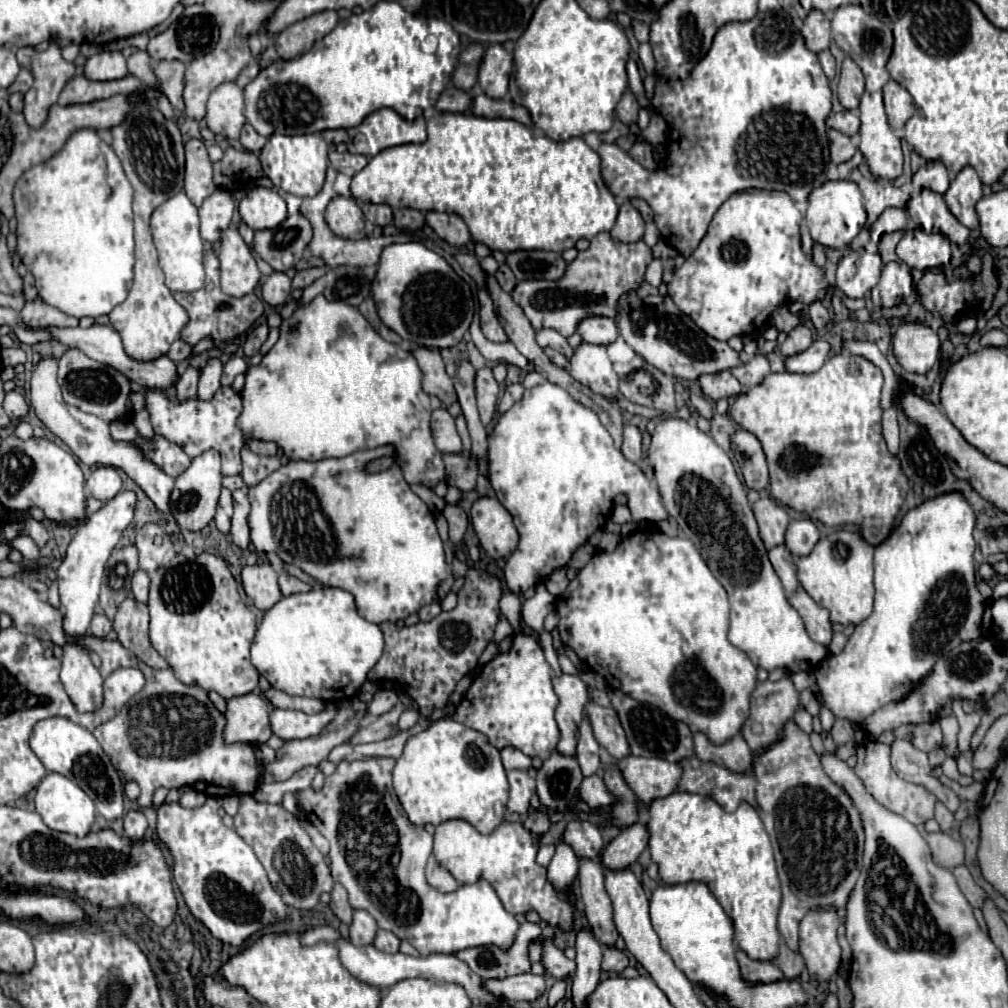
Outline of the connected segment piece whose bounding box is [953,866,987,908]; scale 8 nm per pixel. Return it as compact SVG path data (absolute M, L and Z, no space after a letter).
M957 866L957 868L953 868L953 874L955 874L955 878L957 878L957 884L959 884L961 892L967 896L969 904L971 904L973 908L981 908L983 902L985 902L985 898L987 898L987 894L975 884L973 876L969 874L969 870L967 870L965 866Z

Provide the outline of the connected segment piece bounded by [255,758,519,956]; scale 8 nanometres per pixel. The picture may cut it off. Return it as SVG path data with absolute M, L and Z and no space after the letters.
M367 758L355 762L339 762L335 774L325 778L321 790L313 790L307 780L313 780L313 766L299 770L293 778L281 784L259 786L255 792L257 800L265 802L281 802L283 792L291 792L299 802L303 814L317 826L317 830L331 844L331 876L339 880L349 892L349 904L353 908L367 910L379 928L385 928L399 936L401 940L409 940L421 956L425 954L451 954L471 946L487 946L495 944L501 948L509 948L513 944L513 936L517 932L519 922L513 914L509 914L501 900L497 898L493 886L487 880L477 880L475 884L459 886L455 892L439 892L437 888L427 884L425 864L433 852L433 836L424 827L415 826L405 818L405 810L401 808L397 794L391 784L395 760L393 758Z

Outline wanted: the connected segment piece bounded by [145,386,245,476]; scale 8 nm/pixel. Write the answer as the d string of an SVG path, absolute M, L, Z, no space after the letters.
M221 386L215 398L209 402L201 402L197 398L179 402L179 400L169 400L163 390L147 390L145 406L151 416L155 434L171 442L177 442L191 458L213 448L223 458L223 474L227 476L241 474L241 454L239 452L245 442L245 434L237 426L237 418L243 410L243 402L241 402L241 396L231 386Z

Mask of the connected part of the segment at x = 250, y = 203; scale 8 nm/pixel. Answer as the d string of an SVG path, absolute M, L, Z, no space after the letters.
M255 186L239 202L241 220L253 230L277 228L287 218L285 200L263 186Z

